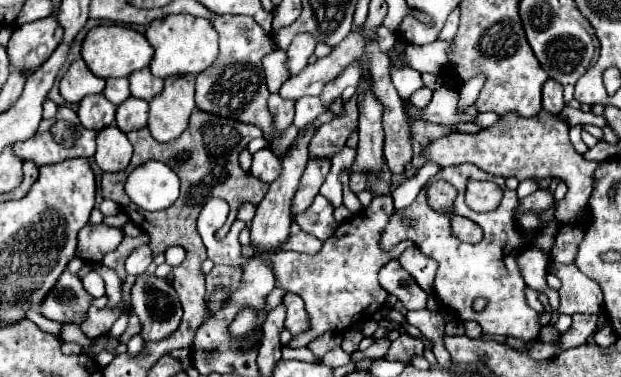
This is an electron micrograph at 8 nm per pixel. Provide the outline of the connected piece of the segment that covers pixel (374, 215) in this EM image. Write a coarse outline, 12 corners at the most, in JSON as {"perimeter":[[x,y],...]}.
{"perimeter":[[390,196],[338,226],[318,254],[280,252],[276,284],[302,296],[310,330],[344,332],[386,304],[378,270]]}

